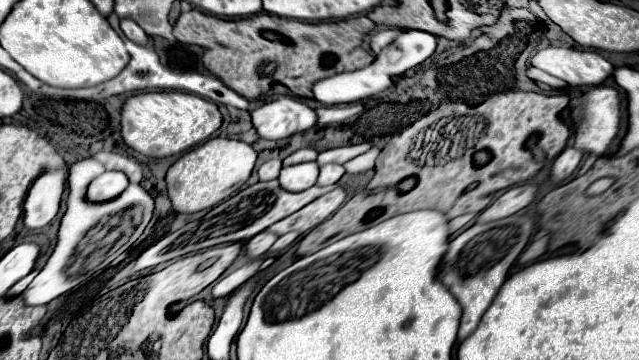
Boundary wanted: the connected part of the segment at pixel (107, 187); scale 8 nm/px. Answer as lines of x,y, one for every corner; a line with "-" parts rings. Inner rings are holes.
104,171
100,177
96,177
90,185
88,185
88,201
110,201
114,197
118,197
124,189
128,187
128,177
124,177
124,173
120,171

